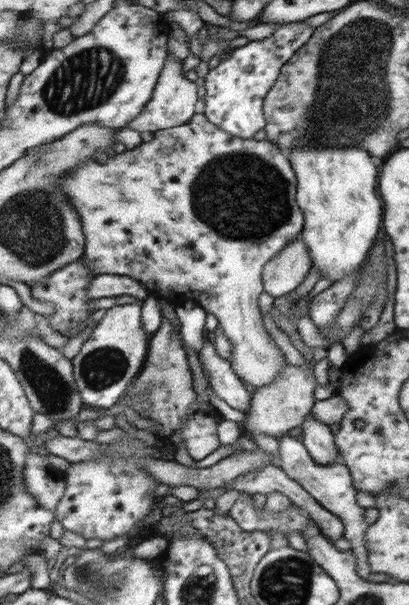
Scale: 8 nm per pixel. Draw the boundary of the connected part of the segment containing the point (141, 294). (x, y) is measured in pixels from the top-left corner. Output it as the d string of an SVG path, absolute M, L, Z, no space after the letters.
M100 274L92 279L92 284L88 287L88 295L94 299L128 295L145 301L148 298L148 289L141 285L140 281L129 276Z

